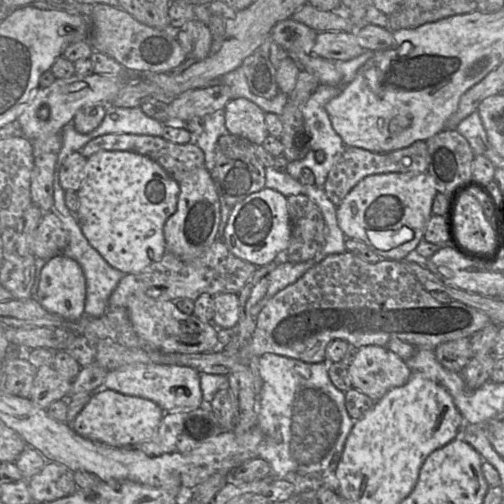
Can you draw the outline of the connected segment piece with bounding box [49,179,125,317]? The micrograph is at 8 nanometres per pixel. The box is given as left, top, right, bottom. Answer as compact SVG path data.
M56 179L54 183L53 195L54 208L56 211L49 212L55 212L59 216L59 218L67 228L70 236L69 244L67 245L67 247L57 255L70 257L80 264L86 279L84 315L97 317L103 315L108 309L108 300L110 294L113 292L113 289L116 287L125 273L109 265L107 261L100 255L100 253L90 245L80 229L75 213L70 211L66 206L64 195L65 191L61 188L59 182Z

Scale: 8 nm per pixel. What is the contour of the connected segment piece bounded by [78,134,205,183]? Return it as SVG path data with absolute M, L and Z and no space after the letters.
M107 134L90 140L78 152L87 158L99 151L129 151L147 156L158 163L178 183L205 166L205 154L197 145L175 144L161 136Z

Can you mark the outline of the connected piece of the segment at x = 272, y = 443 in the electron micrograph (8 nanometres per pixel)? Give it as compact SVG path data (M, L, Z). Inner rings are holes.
M264 353L257 359L257 368L262 379L262 389L260 393L259 413L257 416L257 426L262 432L263 438L257 448L257 458L268 462L272 469L272 476L284 480L288 474L299 474L304 477L320 477L326 487L334 490L336 489L337 481L335 477L335 470L337 464L342 456L346 440L354 426L355 421L349 416L345 405L345 392L337 389L331 382L328 376L328 363L336 362L321 362L321 363L307 363L298 359L289 358L277 354Z

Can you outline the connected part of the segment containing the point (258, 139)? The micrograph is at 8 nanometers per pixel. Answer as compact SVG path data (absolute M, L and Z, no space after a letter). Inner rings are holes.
M245 98L230 100L224 108L225 126L229 134L261 145L269 133L265 123L266 113Z

